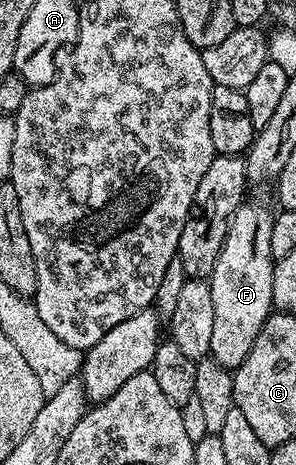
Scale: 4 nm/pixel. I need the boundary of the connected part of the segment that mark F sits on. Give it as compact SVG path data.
M251 200L244 201L231 218L225 244L221 248L221 256L209 279L213 292L213 337L209 340L210 357L226 368L241 365L245 356L249 356L249 348L253 348L253 340L257 340L265 320L273 312L271 301L273 300L273 272L276 259L272 258L269 252L269 232L273 232L272 217L273 210L269 207L262 206L259 202L251 202Z

